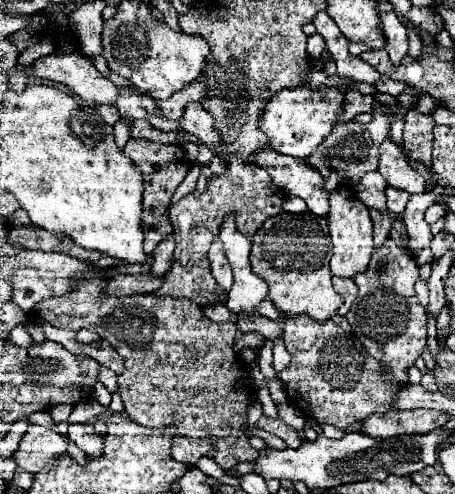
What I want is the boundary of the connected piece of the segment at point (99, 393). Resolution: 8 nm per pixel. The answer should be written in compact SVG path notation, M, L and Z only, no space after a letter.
M98 381L96 385L94 385L94 391L92 391L92 395L94 395L94 399L100 403L100 405L104 405L104 407L108 407L110 405L110 399L112 399L112 393Z

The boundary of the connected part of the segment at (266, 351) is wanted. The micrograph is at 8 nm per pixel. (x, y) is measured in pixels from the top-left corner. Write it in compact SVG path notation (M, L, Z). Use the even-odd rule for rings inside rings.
M266 339L266 345L259 350L258 364L262 374L267 379L278 379L278 375L272 369L274 339Z

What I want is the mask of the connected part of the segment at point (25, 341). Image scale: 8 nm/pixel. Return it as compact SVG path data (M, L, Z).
M26 323L16 325L16 327L10 331L10 339L8 339L8 341L20 345L20 347L30 345L30 343L32 343L32 337L30 337L30 333L28 333L28 329L26 329Z

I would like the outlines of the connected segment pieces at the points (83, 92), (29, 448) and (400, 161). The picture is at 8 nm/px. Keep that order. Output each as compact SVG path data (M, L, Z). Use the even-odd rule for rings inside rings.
M54 51L38 61L34 61L34 77L50 79L70 87L88 103L110 103L116 105L120 87L116 87L108 77L104 77L92 59L82 53L60 53Z
M30 425L26 435L22 437L14 457L18 467L30 473L38 473L42 469L54 467L62 455L66 455L70 439L66 435L56 433L52 427Z
M385 140L380 145L379 153L380 161L378 161L376 171L386 179L388 185L400 187L408 193L424 193L426 191L424 179L408 165L406 157L393 141Z

